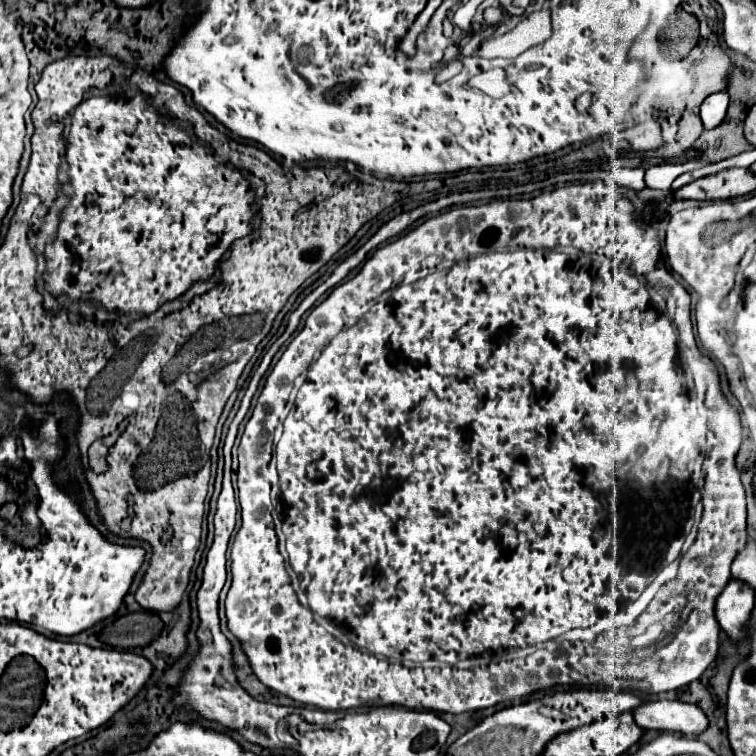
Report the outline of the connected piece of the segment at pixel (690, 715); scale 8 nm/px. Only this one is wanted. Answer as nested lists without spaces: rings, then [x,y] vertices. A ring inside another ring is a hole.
[[[652,701],[640,705],[634,719],[642,729],[674,731],[682,735],[700,735],[708,727],[708,717],[696,705],[682,701]]]

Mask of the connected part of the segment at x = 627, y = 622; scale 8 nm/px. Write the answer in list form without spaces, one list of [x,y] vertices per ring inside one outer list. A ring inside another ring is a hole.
[[[619,156],[619,157],[616,157],[616,158],[613,158],[613,159],[620,159],[620,160],[612,160],[612,159],[610,159],[610,160],[606,160],[606,161],[605,161],[605,162],[602,162],[602,163],[601,163],[601,164],[600,164],[600,166],[599,166],[599,168],[596,168],[596,169],[594,169],[594,181],[585,181],[585,182],[575,182],[575,183],[569,183],[569,184],[566,184],[566,185],[564,185],[564,186],[562,186],[562,187],[558,187],[558,188],[555,188],[555,189],[554,189],[554,191],[548,191],[548,193],[540,193],[540,195],[536,195],[536,197],[532,197],[532,199],[518,199],[518,200],[514,200],[514,199],[493,199],[493,200],[490,200],[490,201],[489,201],[489,202],[487,202],[487,203],[484,203],[484,205],[470,205],[470,206],[469,206],[469,207],[468,207],[468,205],[462,205],[462,206],[460,206],[460,207],[458,207],[458,206],[456,206],[456,207],[452,207],[452,208],[450,208],[450,211],[446,211],[446,213],[440,213],[440,215],[438,215],[438,217],[432,217],[432,219],[428,219],[428,221],[424,221],[424,223],[422,223],[422,225],[420,225],[420,227],[416,227],[416,229],[412,229],[412,231],[408,231],[408,233],[406,233],[406,235],[402,235],[402,237],[400,237],[400,239],[396,239],[396,241],[392,241],[392,243],[388,243],[388,245],[384,245],[384,247],[380,247],[380,249],[378,249],[378,251],[376,251],[376,253],[374,253],[374,255],[372,255],[372,257],[370,257],[370,259],[368,259],[368,261],[366,261],[366,263],[364,263],[364,267],[362,267],[362,271],[360,271],[360,273],[358,273],[358,275],[356,275],[356,277],[354,277],[354,279],[350,279],[350,281],[344,281],[344,283],[342,283],[342,285],[338,285],[338,287],[336,287],[336,289],[334,289],[334,291],[332,291],[332,293],[330,293],[330,295],[328,295],[328,299],[326,299],[326,301],[322,301],[322,303],[320,303],[320,305],[318,305],[318,307],[316,307],[316,309],[312,309],[312,313],[310,313],[310,315],[308,315],[308,319],[306,319],[306,323],[304,323],[304,325],[308,325],[308,327],[306,327],[306,329],[302,329],[302,331],[300,331],[300,333],[298,333],[298,335],[296,335],[296,337],[294,337],[294,339],[292,339],[292,343],[290,343],[290,345],[288,345],[288,349],[286,349],[286,351],[284,351],[284,355],[282,355],[282,357],[280,357],[280,361],[278,361],[278,363],[276,363],[276,365],[274,365],[274,369],[272,369],[272,371],[270,371],[270,375],[268,375],[268,379],[266,379],[266,385],[264,385],[264,389],[262,389],[262,393],[260,393],[260,397],[258,397],[258,405],[256,405],[256,409],[254,409],[254,413],[252,413],[252,419],[250,419],[250,421],[248,421],[248,423],[246,423],[246,431],[244,431],[244,435],[242,435],[242,441],[240,441],[240,447],[238,447],[238,461],[240,461],[240,467],[238,467],[238,471],[237,471],[237,475],[238,475],[238,501],[240,501],[240,507],[242,507],[242,527],[240,527],[240,531],[238,531],[238,533],[236,533],[236,539],[234,539],[234,545],[232,545],[232,551],[230,551],[230,559],[232,559],[232,565],[230,565],[230,571],[232,571],[232,587],[230,587],[230,591],[228,591],[228,597],[226,597],[226,600],[225,600],[225,603],[224,603],[224,605],[225,605],[225,613],[226,613],[226,619],[228,619],[228,621],[226,621],[226,625],[228,625],[228,629],[230,629],[230,633],[232,633],[232,635],[234,635],[234,637],[236,637],[236,639],[238,639],[238,641],[240,641],[240,645],[242,645],[242,651],[244,651],[244,653],[246,653],[246,657],[248,657],[248,661],[250,661],[250,667],[252,667],[252,671],[254,671],[254,675],[256,675],[256,677],[258,677],[258,679],[260,679],[260,681],[262,681],[262,683],[264,683],[264,685],[266,685],[266,687],[270,687],[270,689],[274,689],[274,691],[278,691],[278,693],[282,693],[282,695],[286,695],[286,697],[290,697],[290,699],[294,699],[294,701],[298,701],[298,703],[304,703],[304,705],[312,705],[312,707],[318,707],[318,709],[326,709],[326,711],[346,711],[346,709],[368,709],[368,707],[388,707],[388,705],[400,705],[400,707],[408,707],[408,709],[430,709],[430,711],[440,711],[440,713],[466,713],[466,711],[478,711],[478,709],[486,709],[486,707],[494,707],[494,705],[498,705],[498,703],[504,703],[504,701],[514,701],[514,699],[522,699],[522,697],[526,697],[526,695],[530,695],[530,693],[534,693],[534,691],[542,691],[542,689],[550,689],[550,687],[554,687],[554,685],[580,685],[580,687],[592,687],[592,688],[594,688],[594,689],[596,689],[596,690],[598,690],[598,691],[602,691],[602,689],[611,689],[611,688],[606,688],[606,687],[608,687],[608,685],[612,685],[612,683],[610,683],[610,681],[616,681],[616,689],[624,689],[624,687],[628,687],[628,690],[619,690],[619,691],[620,691],[620,693],[632,693],[632,692],[630,692],[630,691],[646,691],[646,693],[648,693],[648,691],[650,691],[650,693],[664,693],[664,691],[672,691],[672,689],[678,689],[678,687],[684,687],[684,685],[688,685],[688,683],[692,683],[692,681],[696,681],[696,679],[698,679],[698,677],[700,677],[700,675],[702,675],[702,673],[704,673],[704,671],[706,671],[706,667],[708,667],[708,665],[710,665],[710,663],[712,663],[712,661],[714,661],[714,659],[716,659],[716,653],[718,653],[718,635],[720,635],[720,625],[718,625],[718,621],[716,621],[716,615],[714,615],[714,605],[716,605],[716,599],[718,599],[718,595],[720,595],[720,593],[722,593],[722,591],[724,591],[724,587],[726,587],[726,585],[728,585],[728,581],[730,581],[730,565],[732,565],[732,561],[734,561],[734,557],[736,557],[736,555],[738,555],[738,553],[740,553],[740,551],[742,551],[742,549],[744,549],[744,545],[746,545],[746,541],[748,541],[748,533],[746,533],[746,497],[744,497],[744,487],[742,487],[742,481],[740,481],[740,473],[738,473],[738,469],[736,469],[736,463],[734,463],[734,459],[736,459],[736,453],[738,453],[738,449],[740,449],[740,441],[742,441],[742,425],[740,425],[740,417],[738,417],[738,413],[736,413],[736,411],[734,411],[734,409],[732,409],[732,407],[730,407],[730,403],[728,403],[728,401],[726,401],[726,397],[724,397],[724,395],[722,395],[722,393],[720,393],[720,381],[718,381],[718,377],[716,377],[716,379],[712,379],[712,377],[714,377],[714,369],[712,369],[712,368],[713,368],[713,366],[714,366],[714,363],[712,363],[712,361],[710,361],[710,359],[708,359],[708,357],[704,357],[704,355],[702,355],[702,353],[700,353],[700,351],[698,351],[698,349],[699,349],[699,348],[698,348],[698,346],[697,346],[697,343],[696,343],[696,341],[694,341],[694,340],[695,340],[695,336],[694,336],[694,333],[693,333],[693,328],[692,328],[692,321],[690,321],[690,295],[688,295],[688,291],[686,291],[686,289],[684,289],[684,287],[682,287],[682,285],[685,285],[685,281],[684,281],[684,279],[682,279],[682,277],[680,277],[680,275],[678,275],[678,273],[674,273],[674,271],[672,271],[672,267],[670,267],[670,265],[666,265],[666,263],[664,263],[664,261],[662,261],[662,255],[658,255],[658,251],[662,251],[662,247],[660,247],[660,241],[658,241],[658,233],[656,233],[656,229],[654,229],[654,227],[652,227],[652,225],[650,225],[650,223],[648,223],[648,221],[646,221],[646,219],[644,219],[644,217],[642,217],[642,215],[640,215],[640,213],[638,213],[638,211],[636,211],[636,209],[634,209],[634,205],[632,205],[632,203],[630,203],[630,201],[628,201],[628,197],[626,197],[626,193],[628,193],[628,191],[636,191],[636,190],[632,190],[632,189],[628,189],[628,188],[626,188],[626,187],[620,187],[620,186],[618,186],[618,185],[616,185],[616,183],[614,183],[614,181],[612,181],[612,179],[610,179],[610,173],[612,173],[612,171],[618,171],[618,169],[620,169],[620,171],[618,171],[618,174],[619,174],[619,173],[621,173],[621,171],[622,171],[622,170],[621,170],[621,168],[629,168],[629,165],[628,165],[628,167],[627,167],[627,166],[626,166],[626,159],[629,159],[629,158],[628,158],[628,157],[621,157],[621,156]],[[702,463],[704,463],[704,464],[703,464],[703,471],[704,471],[704,473],[705,473],[705,476],[704,476],[704,485],[703,485],[703,488],[702,488],[702,489],[700,489],[700,493],[701,493],[701,494],[702,494],[702,498],[701,498],[701,503],[702,503],[702,505],[703,505],[703,513],[702,513],[702,521],[700,521],[700,527],[698,527],[698,533],[697,533],[697,537],[696,537],[696,541],[694,541],[694,545],[692,545],[692,547],[690,547],[690,549],[688,549],[688,551],[686,551],[686,553],[682,553],[682,555],[681,555],[681,556],[679,556],[679,557],[678,557],[678,558],[677,558],[677,559],[676,559],[676,555],[678,555],[678,553],[676,553],[676,549],[674,549],[674,551],[672,551],[672,547],[674,547],[674,545],[676,545],[676,543],[674,543],[674,541],[678,541],[678,539],[680,539],[680,537],[684,537],[684,531],[686,531],[686,529],[684,529],[684,525],[686,525],[686,521],[688,521],[688,517],[690,517],[690,509],[692,509],[692,501],[676,501],[676,499],[692,499],[692,495],[694,495],[694,491],[696,491],[696,487],[698,487],[698,483],[700,483],[700,469],[702,469]],[[372,485],[374,485],[374,491],[376,491],[376,489],[378,489],[378,487],[386,487],[386,493],[384,493],[384,497],[382,497],[382,499],[374,499],[374,497],[372,497],[372,499],[370,499],[370,493],[366,493],[366,491],[370,491],[370,487],[372,487]],[[664,561],[668,561],[668,563],[670,563],[670,561],[673,561],[673,562],[672,562],[672,563],[670,563],[670,565],[667,565],[667,566],[664,566],[664,567],[662,567],[662,565],[664,565]],[[684,593],[688,593],[688,597],[692,597],[692,607],[694,607],[694,609],[692,609],[692,613],[690,613],[690,617],[688,617],[688,611],[686,611],[686,607],[688,607],[688,605],[684,605]],[[402,661],[406,661],[406,662],[409,662],[409,661],[414,661],[414,663],[420,663],[420,666],[419,666],[419,667],[412,667],[412,669],[408,669],[408,667],[404,667],[404,665],[402,665]]]

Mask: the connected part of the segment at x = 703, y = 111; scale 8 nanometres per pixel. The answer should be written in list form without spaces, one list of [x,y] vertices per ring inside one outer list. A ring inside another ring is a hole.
[[[726,91],[708,95],[700,105],[700,117],[702,117],[704,127],[706,129],[718,127],[726,117],[726,109],[728,109],[728,93]]]

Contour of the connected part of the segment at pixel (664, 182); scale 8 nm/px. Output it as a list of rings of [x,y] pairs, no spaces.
[[[686,161],[686,163],[666,163],[666,165],[656,165],[646,171],[646,187],[650,189],[670,189],[672,181],[692,169],[702,167],[698,161]]]

